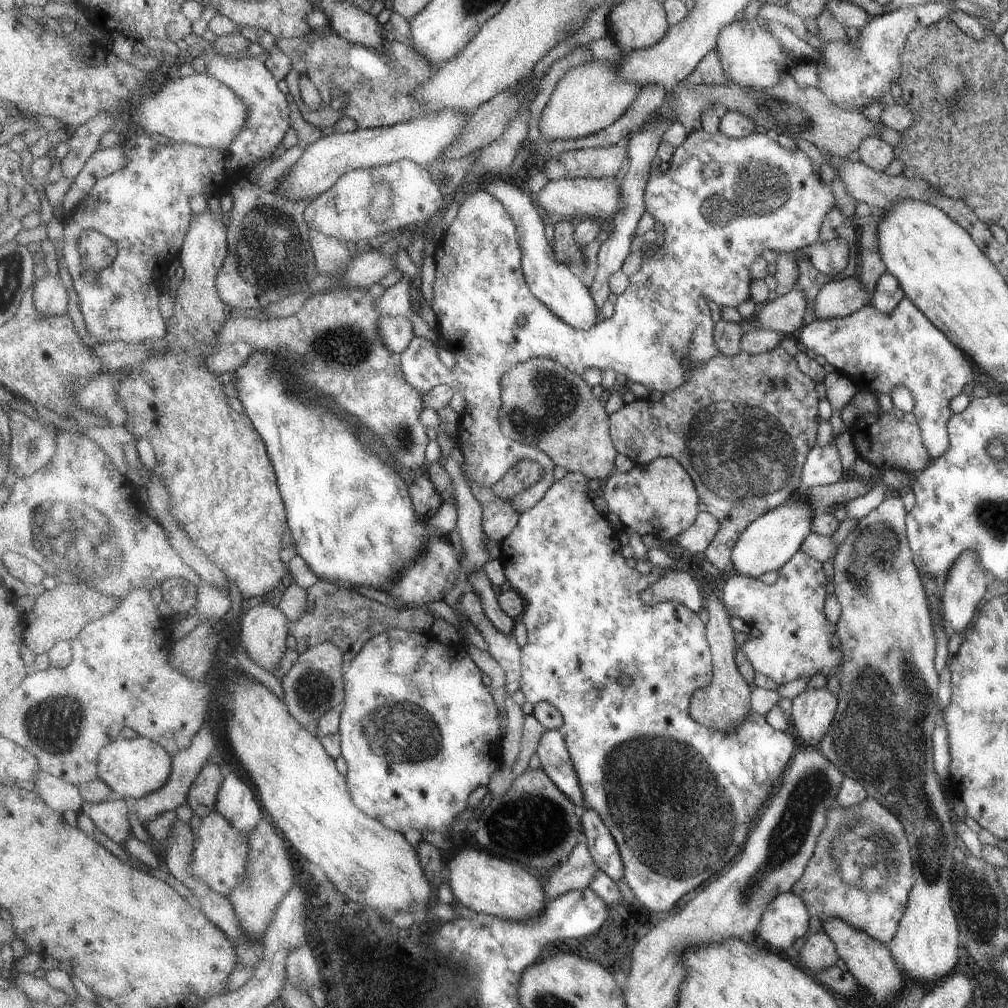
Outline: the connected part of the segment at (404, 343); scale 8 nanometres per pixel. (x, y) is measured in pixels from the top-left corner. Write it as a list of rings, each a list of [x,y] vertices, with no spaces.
[[[382,315],[379,326],[384,346],[396,355],[403,354],[415,338],[413,324],[407,318]]]

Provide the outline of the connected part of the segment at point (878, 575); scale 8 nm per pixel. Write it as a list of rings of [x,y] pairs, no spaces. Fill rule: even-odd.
[[[892,493],[849,532],[840,543],[833,558],[834,596],[841,605],[841,615],[835,628],[836,638],[843,651],[843,662],[838,672],[839,694],[837,712],[831,728],[820,738],[817,750],[832,762],[845,777],[851,778],[885,810],[891,811],[903,824],[909,846],[913,848],[915,885],[909,894],[904,917],[897,926],[897,935],[885,942],[890,956],[909,975],[909,979],[923,985],[943,978],[957,964],[957,926],[951,910],[949,894],[949,870],[953,864],[953,840],[955,830],[951,826],[949,808],[939,788],[938,775],[933,772],[931,756],[931,730],[941,716],[937,706],[937,674],[933,668],[935,638],[927,610],[927,600],[921,588],[919,574],[911,562],[911,548],[903,528],[905,508],[901,497]],[[885,512],[897,512],[897,518],[885,518]],[[869,734],[877,734],[877,742]]]

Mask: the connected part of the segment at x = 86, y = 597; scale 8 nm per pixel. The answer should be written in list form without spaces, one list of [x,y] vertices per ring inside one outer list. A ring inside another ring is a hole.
[[[58,582],[51,591],[36,591],[34,607],[25,618],[23,642],[35,655],[47,653],[58,642],[74,639],[89,623],[107,616],[120,604],[121,599],[108,597],[84,583],[74,585]]]

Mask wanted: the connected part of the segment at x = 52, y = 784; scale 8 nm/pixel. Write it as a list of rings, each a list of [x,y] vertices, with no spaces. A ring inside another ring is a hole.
[[[43,770],[36,774],[35,791],[44,798],[47,806],[58,813],[75,812],[81,813],[84,806],[84,798],[80,785],[74,785],[65,779],[52,775]]]

